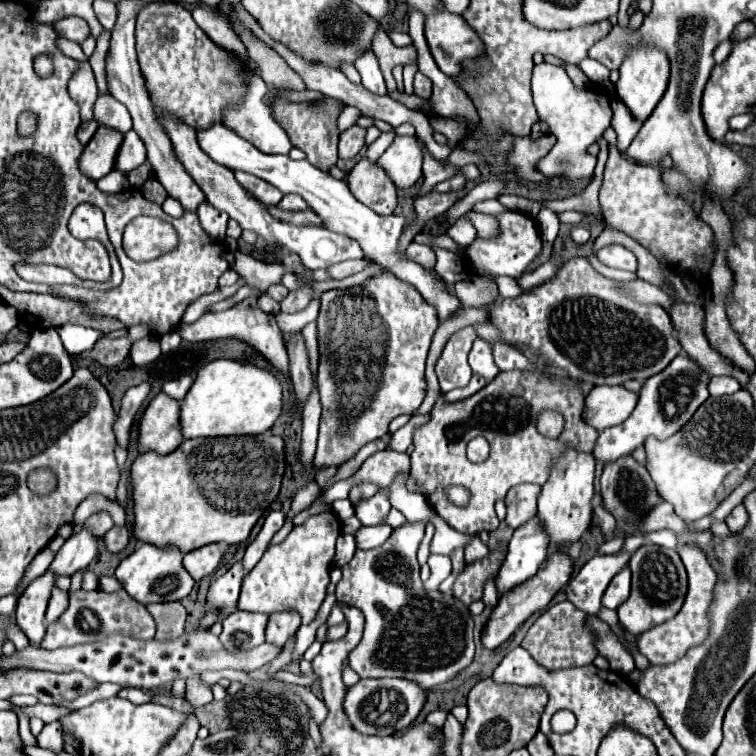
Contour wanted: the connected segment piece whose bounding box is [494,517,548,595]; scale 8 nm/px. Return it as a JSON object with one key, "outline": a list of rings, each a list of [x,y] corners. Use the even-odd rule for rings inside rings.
{"outline":[[[538,517],[518,527],[510,539],[508,555],[494,579],[498,595],[508,593],[520,583],[536,575],[538,567],[544,563],[548,551],[548,537],[544,535]]]}

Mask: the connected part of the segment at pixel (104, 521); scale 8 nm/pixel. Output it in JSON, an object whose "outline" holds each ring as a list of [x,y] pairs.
{"outline":[[[96,513],[94,517],[86,519],[88,529],[92,529],[92,533],[96,533],[96,537],[104,537],[110,529],[112,529],[112,519],[108,513]]]}

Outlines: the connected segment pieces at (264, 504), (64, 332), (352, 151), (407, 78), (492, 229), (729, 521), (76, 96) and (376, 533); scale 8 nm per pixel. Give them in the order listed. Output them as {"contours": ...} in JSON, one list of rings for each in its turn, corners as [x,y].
{"contours":[[[[242,435],[242,437],[202,437],[186,439],[168,455],[142,453],[130,467],[130,485],[134,499],[134,537],[156,547],[178,547],[190,553],[208,543],[238,545],[248,539],[260,515],[270,507],[280,491],[284,475],[284,441],[276,435]]],[[[64,325],[58,327],[58,335],[62,337],[62,343],[66,347],[66,351],[70,355],[74,353],[82,353],[94,347],[94,343],[104,337],[106,333],[100,333],[96,329],[88,329],[88,327],[80,327],[80,325]]],[[[352,125],[350,129],[342,131],[340,133],[340,145],[338,145],[340,159],[354,157],[364,147],[364,137],[366,137],[366,129],[360,125]]],[[[415,64],[406,65],[403,68],[403,83],[404,83],[405,93],[408,95],[414,94],[413,79],[417,71],[418,67]]],[[[468,213],[468,219],[474,223],[474,227],[478,229],[478,237],[494,237],[498,233],[498,225],[496,225],[496,217],[492,215],[484,215],[484,213]]],[[[740,503],[740,505],[736,505],[736,507],[730,511],[730,515],[726,517],[726,525],[728,525],[728,529],[730,529],[730,531],[740,533],[740,531],[744,529],[744,525],[746,525],[746,523],[748,523],[748,513],[746,513],[744,505]]],[[[78,61],[78,69],[72,75],[72,81],[68,85],[68,93],[70,97],[80,105],[80,113],[84,121],[94,119],[92,117],[92,105],[96,101],[96,81],[94,81],[94,73],[88,61]]],[[[374,525],[374,527],[360,527],[358,533],[354,535],[356,539],[356,547],[360,549],[372,549],[382,545],[386,539],[390,537],[390,525]]]]}

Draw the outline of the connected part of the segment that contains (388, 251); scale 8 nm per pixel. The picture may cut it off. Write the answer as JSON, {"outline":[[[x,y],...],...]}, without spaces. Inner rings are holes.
{"outline":[[[210,125],[208,129],[198,129],[196,135],[198,135],[200,149],[204,149],[204,153],[208,153],[208,157],[212,157],[212,161],[216,161],[232,171],[252,173],[252,175],[276,185],[284,195],[288,195],[288,193],[302,195],[304,201],[308,203],[308,207],[314,209],[326,221],[328,229],[356,239],[360,243],[360,247],[364,249],[366,257],[380,263],[384,269],[392,271],[398,279],[412,283],[422,293],[422,297],[430,305],[436,307],[440,321],[446,321],[448,317],[452,317],[454,311],[460,307],[460,301],[454,295],[454,291],[450,291],[450,287],[442,279],[438,279],[434,269],[424,269],[418,263],[406,261],[404,253],[396,253],[396,243],[398,243],[402,229],[406,225],[405,217],[400,217],[400,215],[382,217],[382,215],[374,213],[364,203],[354,199],[354,195],[350,193],[348,185],[342,179],[334,179],[330,173],[316,169],[308,161],[292,161],[288,155],[266,155],[224,125]]]}

